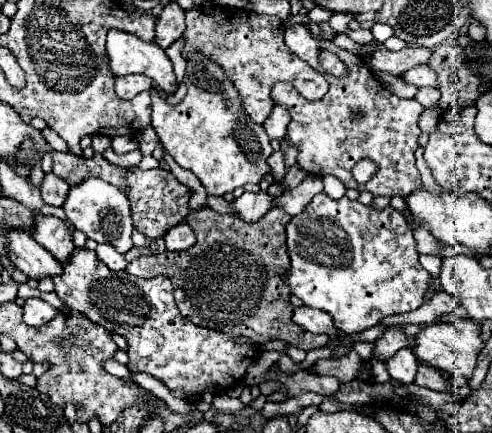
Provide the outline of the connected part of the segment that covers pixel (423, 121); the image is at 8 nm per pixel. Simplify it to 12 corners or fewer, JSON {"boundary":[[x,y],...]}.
{"boundary":[[424,110],[418,126],[432,134],[440,120],[440,110]]}

